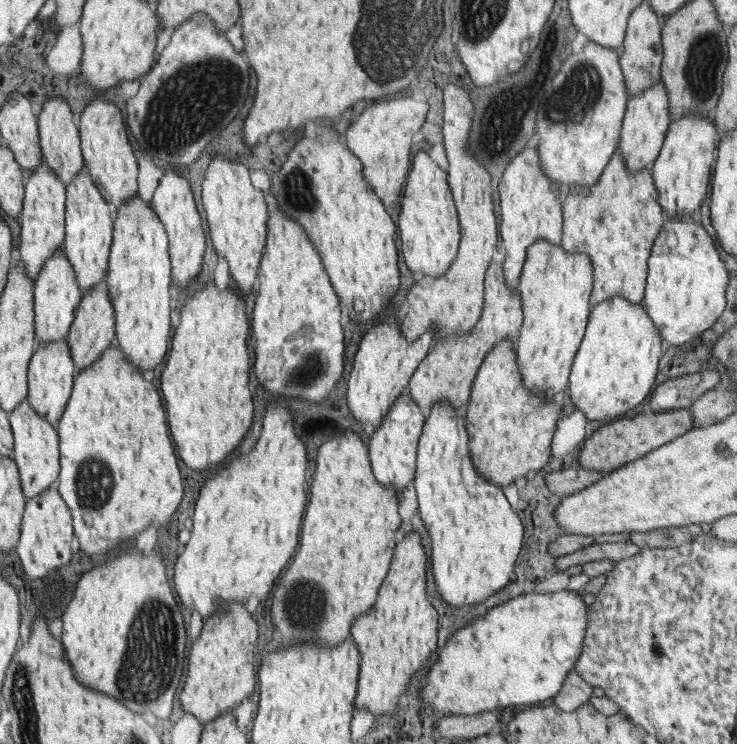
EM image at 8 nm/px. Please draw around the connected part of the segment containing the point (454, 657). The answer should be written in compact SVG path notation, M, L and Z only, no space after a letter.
M560 590L558 592L550 592L550 594L524 594L518 597L514 597L513 600L500 604L488 610L484 616L474 621L474 624L470 624L468 628L462 628L455 632L452 637L446 641L446 645L442 648L440 654L438 654L438 662L434 663L434 666L430 667L430 671L426 672L426 683L420 690L420 696L424 702L430 704L430 708L438 710L438 712L448 712L452 715L471 715L484 711L499 711L501 708L507 706L518 706L518 708L524 708L529 706L535 706L548 700L548 698L554 698L557 692L560 692L564 681L567 680L569 673L574 670L575 664L579 660L579 656L582 653L582 646L585 644L585 633L587 632L587 626L589 626L589 606L584 604L584 600L581 598L581 592Z

